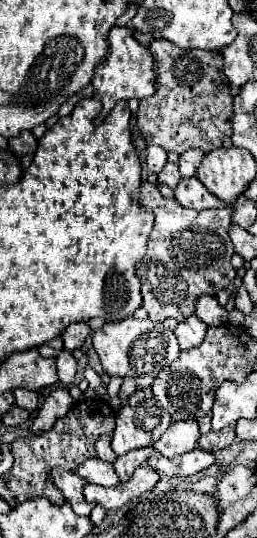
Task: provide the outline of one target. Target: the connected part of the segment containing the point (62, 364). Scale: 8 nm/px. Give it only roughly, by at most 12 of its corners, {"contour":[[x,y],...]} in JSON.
{"contour":[[71,351],[57,355],[59,383],[73,383],[77,361]]}

